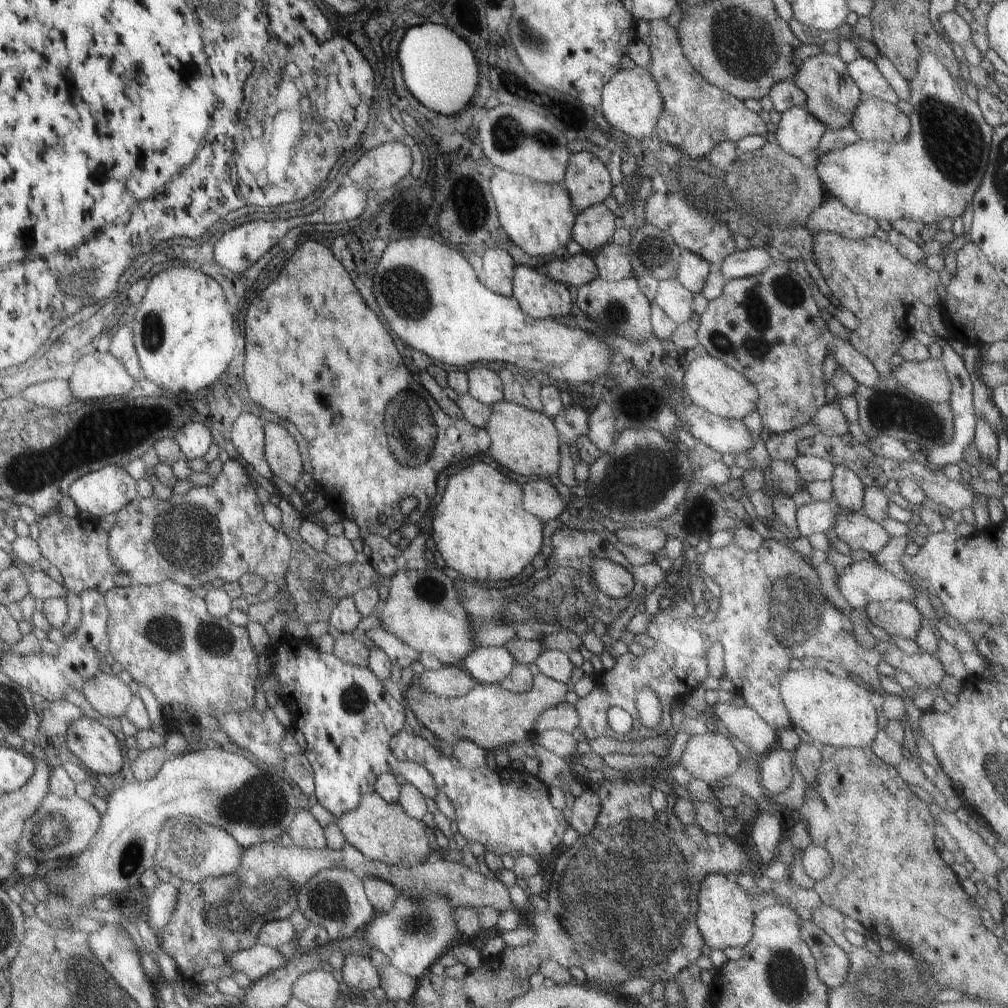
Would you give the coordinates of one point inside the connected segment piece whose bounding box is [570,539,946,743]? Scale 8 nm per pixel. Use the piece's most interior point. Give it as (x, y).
(771, 596)

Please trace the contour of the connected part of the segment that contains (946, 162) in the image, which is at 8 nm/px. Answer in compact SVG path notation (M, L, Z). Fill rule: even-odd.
M920 53L918 55L918 63L916 73L907 79L909 83L909 98L907 101L912 108L911 114L908 115L910 120L909 134L899 142L884 143L881 141L857 141L852 144L847 144L843 148L835 149L830 152L825 152L812 161L813 168L816 172L816 178L821 181L825 194L832 195L831 197L838 200L845 208L851 212L868 216L877 220L897 220L897 218L905 218L915 222L923 222L923 224L931 224L931 222L939 221L946 216L957 216L967 204L970 204L973 194L979 186L983 173L986 169L988 161L988 152L990 140L992 139L993 129L985 122L979 107L976 102L970 100L964 93L962 84L957 82L949 71L937 60L936 56L931 53Z

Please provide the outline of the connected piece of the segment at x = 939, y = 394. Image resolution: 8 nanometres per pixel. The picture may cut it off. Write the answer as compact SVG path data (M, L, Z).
M940 358L900 362L890 369L889 376L923 400L942 403L949 399L951 387Z

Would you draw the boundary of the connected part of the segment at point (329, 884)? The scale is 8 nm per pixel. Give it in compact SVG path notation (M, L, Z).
M337 867L313 873L301 885L296 894L296 909L303 913L309 925L326 930L329 942L357 934L375 914L365 896L361 879L350 870Z

